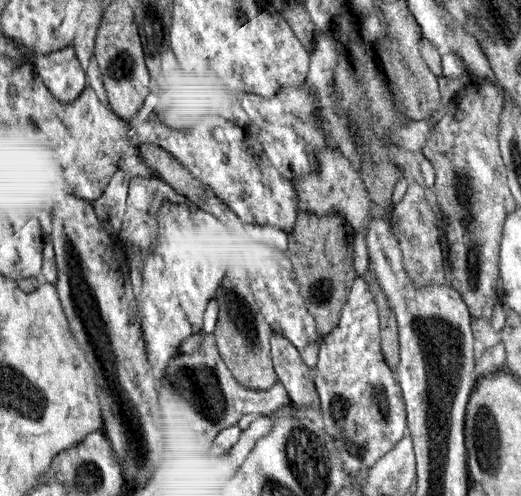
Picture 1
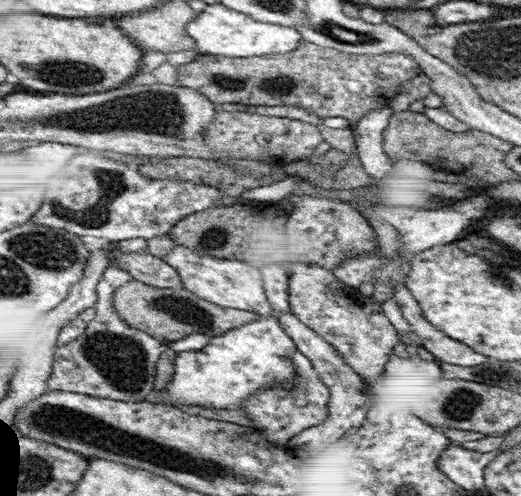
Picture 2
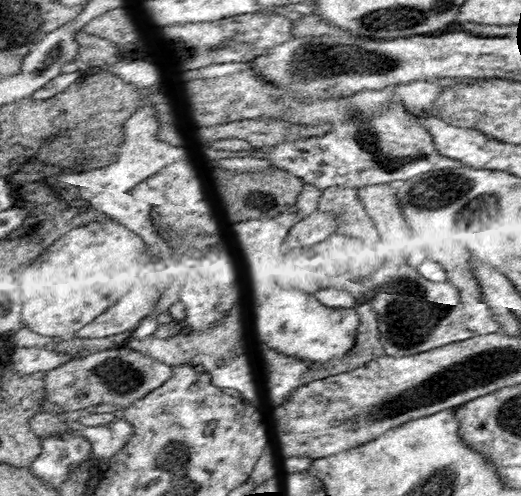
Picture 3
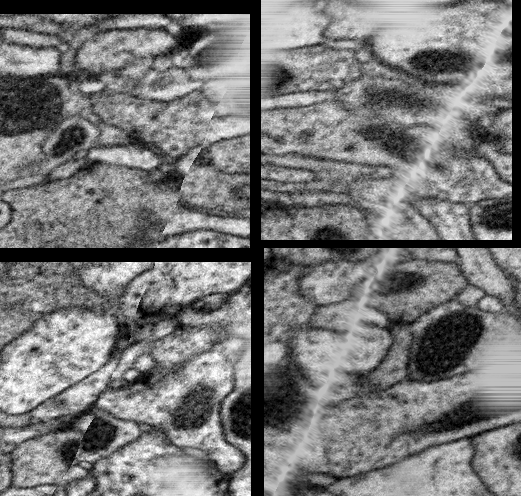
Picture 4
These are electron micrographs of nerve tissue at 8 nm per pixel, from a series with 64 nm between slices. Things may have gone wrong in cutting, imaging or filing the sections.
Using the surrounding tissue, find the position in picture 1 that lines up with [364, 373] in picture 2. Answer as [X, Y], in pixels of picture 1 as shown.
[178, 147]

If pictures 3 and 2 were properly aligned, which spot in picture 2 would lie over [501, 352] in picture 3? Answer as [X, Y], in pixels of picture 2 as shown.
[39, 408]

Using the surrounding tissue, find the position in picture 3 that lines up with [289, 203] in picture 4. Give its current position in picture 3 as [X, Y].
[221, 173]

